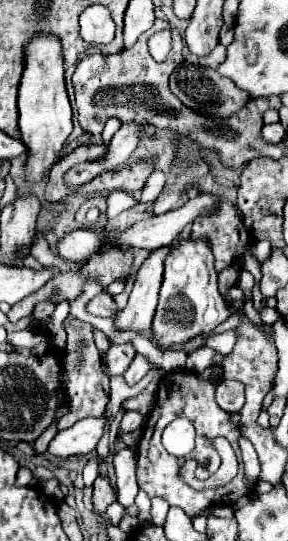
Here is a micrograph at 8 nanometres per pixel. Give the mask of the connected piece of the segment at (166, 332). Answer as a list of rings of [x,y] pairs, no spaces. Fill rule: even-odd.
[[[181,236],[177,244],[165,258],[165,272],[159,292],[159,306],[153,318],[153,338],[159,346],[183,344],[199,334],[211,332],[217,324],[233,316],[235,310],[225,306],[225,300],[217,290],[217,272],[211,254],[211,244],[207,238],[191,240],[191,236]]]

